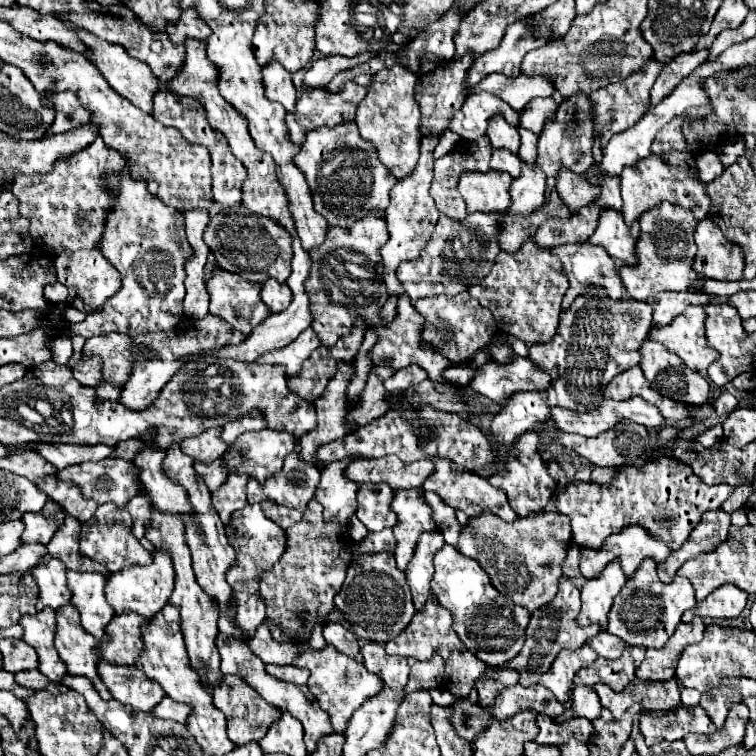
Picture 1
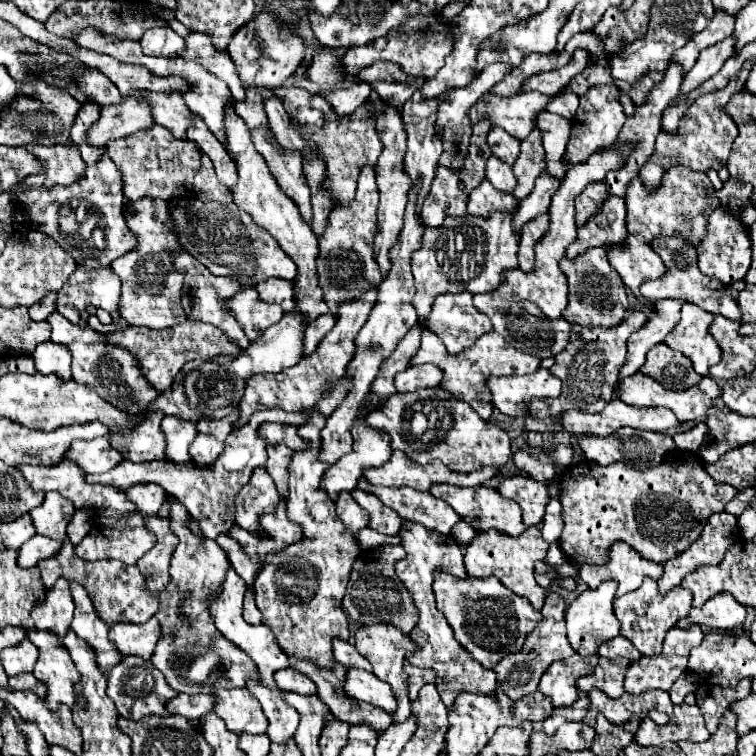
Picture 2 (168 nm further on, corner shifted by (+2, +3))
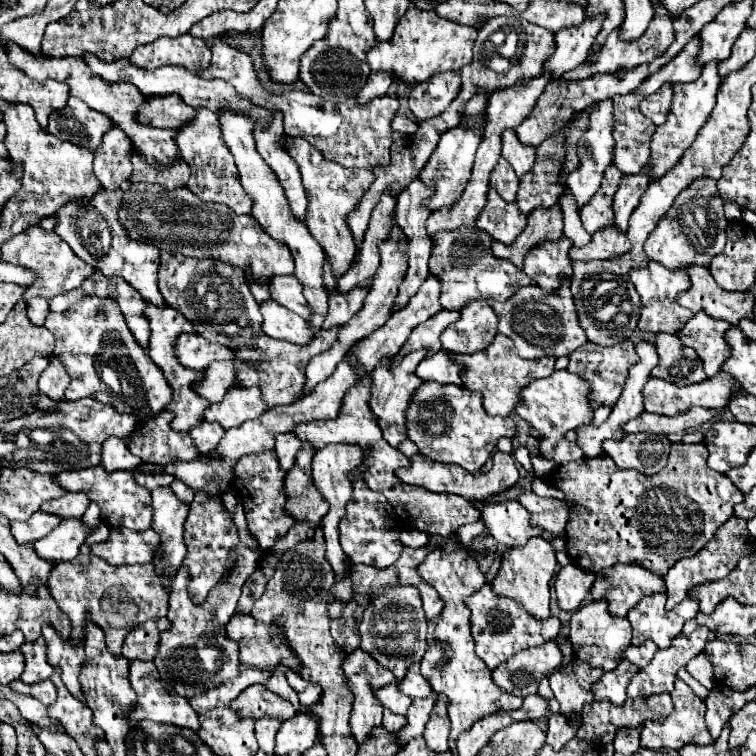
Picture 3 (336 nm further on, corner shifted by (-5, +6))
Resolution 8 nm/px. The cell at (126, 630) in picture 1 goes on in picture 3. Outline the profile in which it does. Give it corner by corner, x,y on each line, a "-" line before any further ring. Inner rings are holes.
165,618
165,626
157,626
154,620
140,624
128,634
123,642
121,654
127,656
127,660
153,660
159,650
159,636
163,630
169,628
169,620

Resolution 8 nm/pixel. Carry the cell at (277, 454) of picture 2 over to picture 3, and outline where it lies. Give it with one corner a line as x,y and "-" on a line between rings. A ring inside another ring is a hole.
285,432
285,434
279,434
275,438
275,454
279,458
279,466
289,472
293,466
295,466
295,458
301,450
301,444
299,444
299,438
293,436
293,432

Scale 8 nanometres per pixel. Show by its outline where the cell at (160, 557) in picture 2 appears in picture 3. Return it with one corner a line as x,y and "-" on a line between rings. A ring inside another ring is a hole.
163,488
153,494
153,530
161,536
163,564
179,568
187,554
183,540
183,520
187,518
187,506
179,502
171,488

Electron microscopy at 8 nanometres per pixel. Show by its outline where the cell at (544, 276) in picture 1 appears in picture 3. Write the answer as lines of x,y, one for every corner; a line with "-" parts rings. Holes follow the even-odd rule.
561,278
561,286
555,292
545,292
539,286
519,288
509,300
497,302
487,300
493,312
499,316
499,332
509,336
523,358
541,356
569,356
583,342
587,342
585,330
579,326
579,316
573,306
573,296
569,292
569,278

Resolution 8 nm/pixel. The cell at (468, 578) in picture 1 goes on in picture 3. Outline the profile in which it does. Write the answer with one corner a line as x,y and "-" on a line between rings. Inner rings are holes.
483,584
475,594
471,594
465,600
465,606
471,610
471,632
475,638
475,652
481,656
481,660
491,670
523,648
539,646
543,642
555,638
561,628
559,618
549,616
545,620
537,620
525,608
521,608
519,602
515,602
507,596
495,594
489,584

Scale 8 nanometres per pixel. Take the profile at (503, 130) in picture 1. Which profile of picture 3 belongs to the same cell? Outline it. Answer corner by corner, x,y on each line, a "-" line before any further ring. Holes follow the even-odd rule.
513,130
503,132
503,152
501,156
515,168
517,176
527,174
535,162
535,148
521,144

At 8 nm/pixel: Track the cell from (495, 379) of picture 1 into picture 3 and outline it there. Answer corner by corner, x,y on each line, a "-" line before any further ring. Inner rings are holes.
559,370
543,380
531,382
527,388
523,388
519,392
519,404
515,406
513,412
517,416
521,416
523,420
527,420
533,428
537,428
541,432
543,440
553,442
553,444
541,444
539,450
541,450
543,458
549,458
557,464
565,464
565,462
573,462
573,460
583,458
583,452
579,450
579,446
567,442
563,436
567,430
573,430
577,426
591,422
593,410
587,400
589,390
591,390
591,386
585,380
581,380
575,374
569,374
567,370

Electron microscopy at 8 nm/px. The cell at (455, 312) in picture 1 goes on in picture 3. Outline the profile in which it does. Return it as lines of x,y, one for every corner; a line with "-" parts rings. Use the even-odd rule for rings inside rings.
471,300
461,308
457,322
445,328
441,342
445,350
451,352
479,352
491,344
497,332
497,316
485,300

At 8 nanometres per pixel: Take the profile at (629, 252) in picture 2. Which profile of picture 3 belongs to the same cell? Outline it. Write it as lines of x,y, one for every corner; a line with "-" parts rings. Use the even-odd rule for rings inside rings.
649,260
647,268
633,268
629,272
629,278
631,282
635,284
639,296
641,296
641,316
639,316
639,328
641,330
647,330
647,332
669,332
669,334
675,334
691,316
693,312
679,306
677,304
677,294
687,290
691,286
689,282
689,276
683,272
683,270
669,270
665,266
661,266
659,262
653,262

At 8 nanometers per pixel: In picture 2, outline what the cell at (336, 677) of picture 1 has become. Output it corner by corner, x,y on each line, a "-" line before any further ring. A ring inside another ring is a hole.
350,669
346,673
344,691
356,701
372,703
388,713
394,713
398,707
392,687
388,687
388,683
380,681
374,673
368,673
364,669

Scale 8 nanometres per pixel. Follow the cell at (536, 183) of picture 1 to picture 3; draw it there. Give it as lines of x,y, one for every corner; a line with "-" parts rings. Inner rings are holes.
459,226
455,230
441,230
433,240
433,252
429,260
429,272
439,280
441,284
441,296
439,302
445,310
459,310
467,300
475,298
495,298
499,302
507,300
511,294
517,292
517,288
531,284
531,278
517,268
511,260
497,258
491,252
493,236
481,230
479,226

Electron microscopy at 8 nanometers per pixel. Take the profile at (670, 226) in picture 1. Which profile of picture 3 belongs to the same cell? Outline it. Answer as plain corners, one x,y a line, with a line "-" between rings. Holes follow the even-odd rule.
687,266
685,272
691,278
691,288
677,296
677,302
691,312
707,310
709,316
727,320
729,324
739,324
741,318
753,318
753,292
729,292
717,286
709,268
705,266

